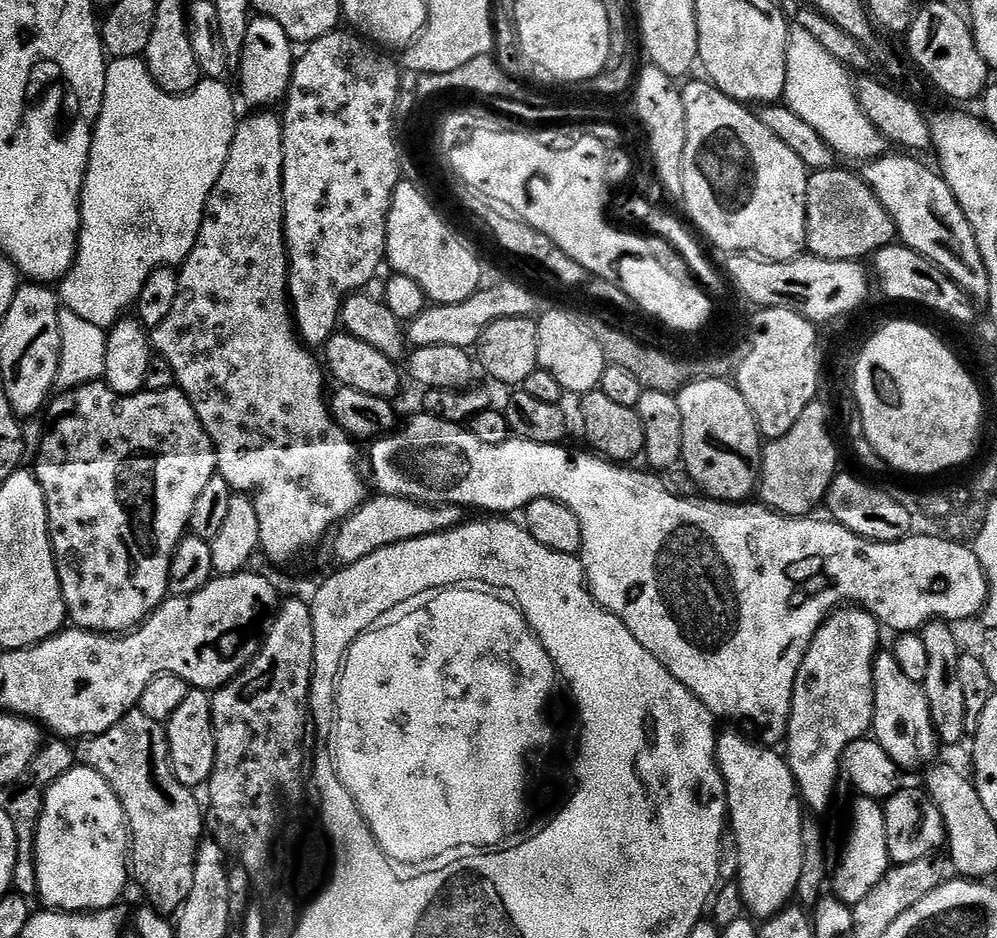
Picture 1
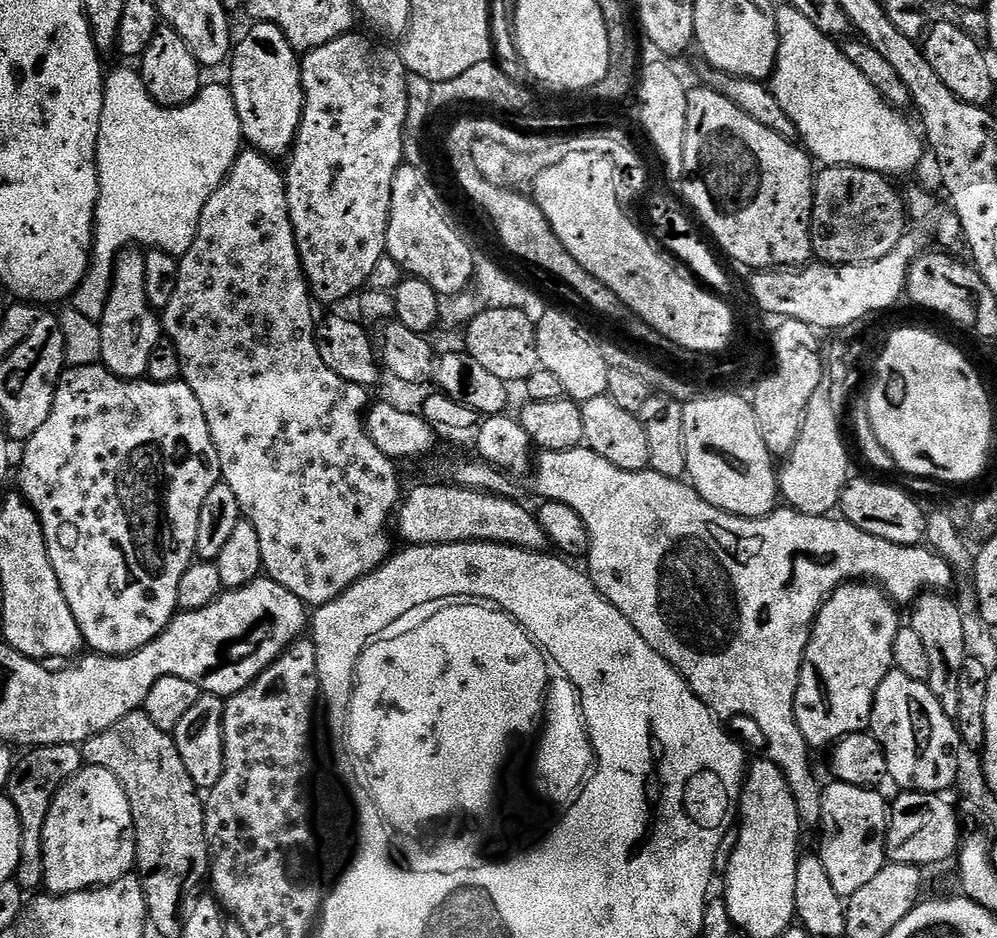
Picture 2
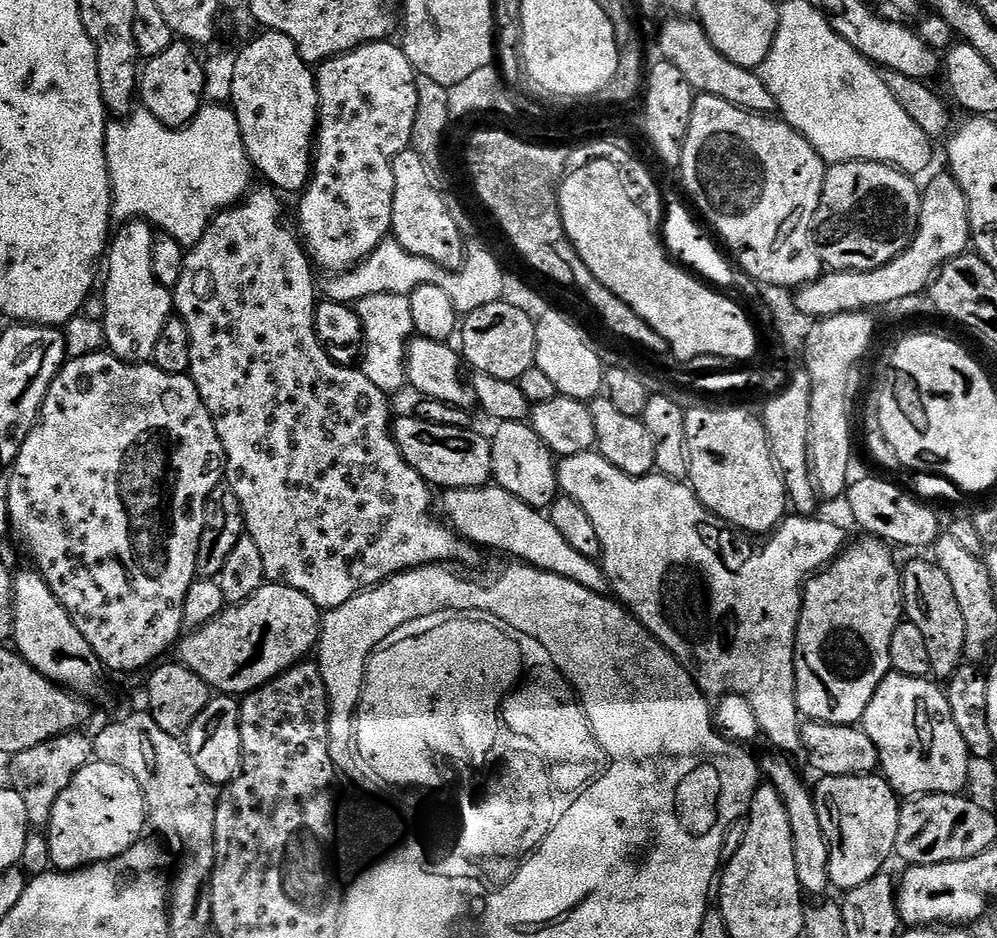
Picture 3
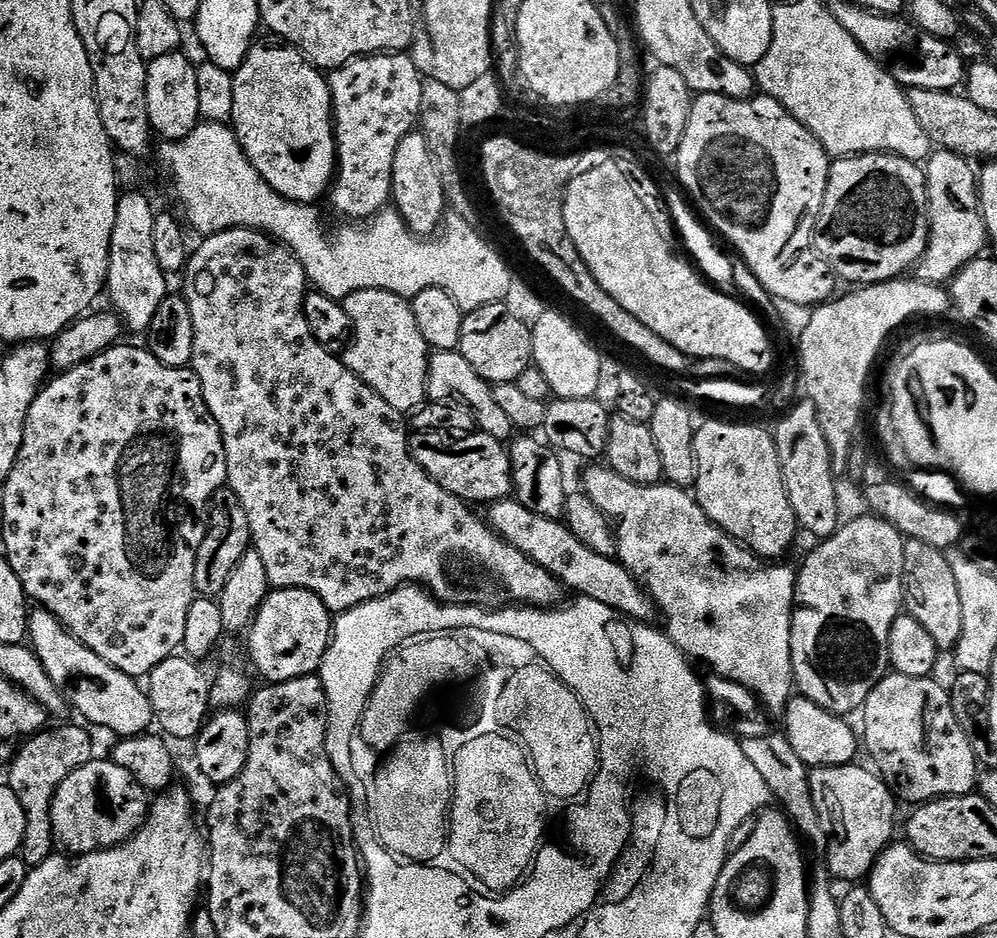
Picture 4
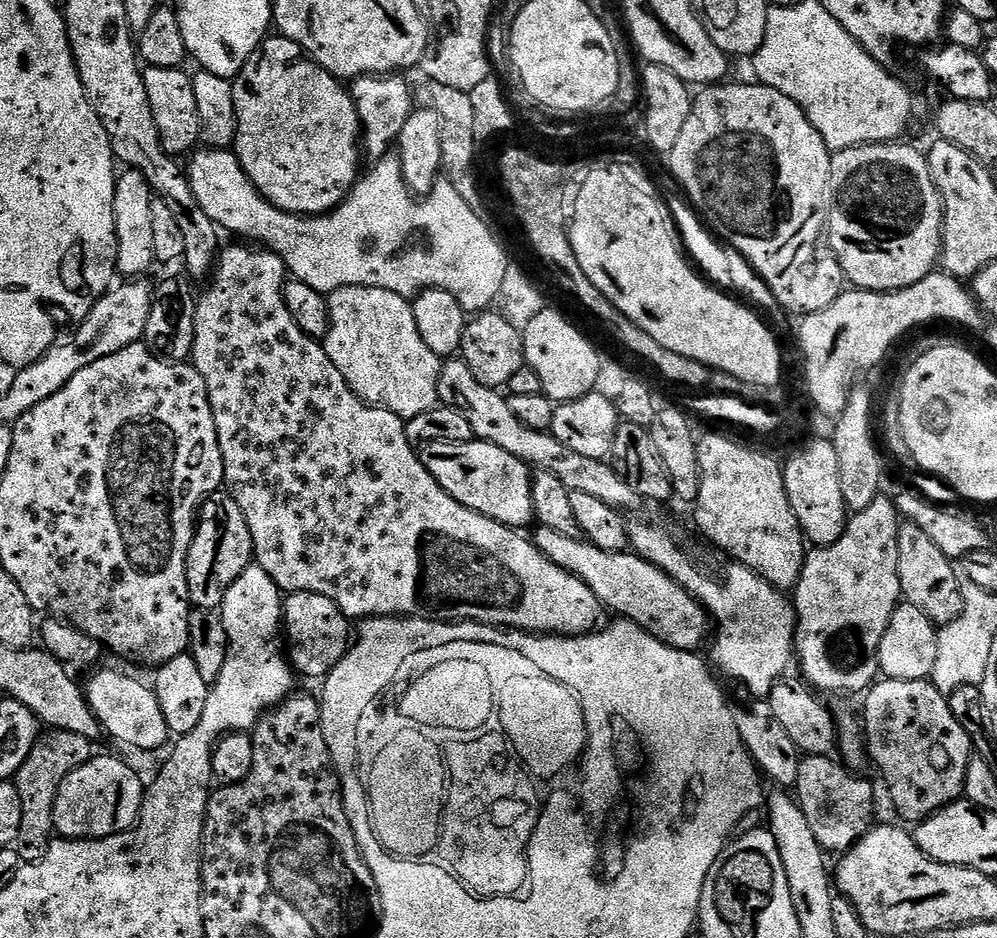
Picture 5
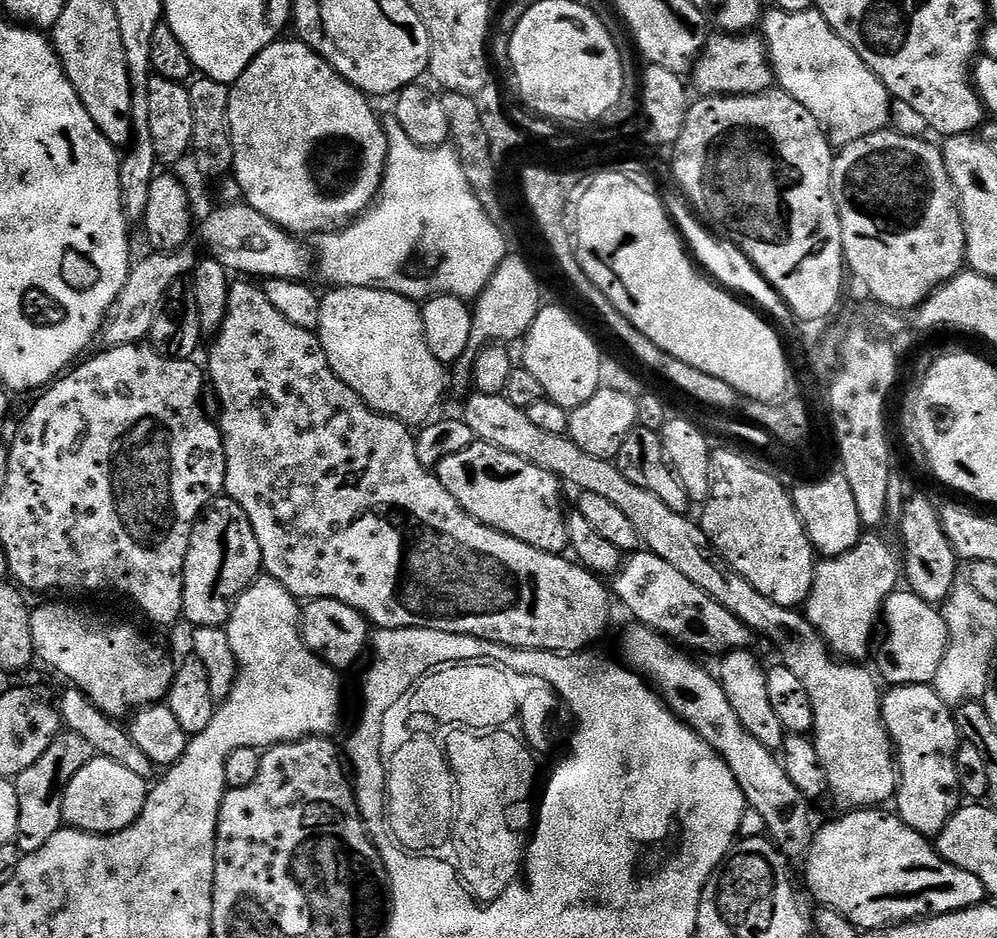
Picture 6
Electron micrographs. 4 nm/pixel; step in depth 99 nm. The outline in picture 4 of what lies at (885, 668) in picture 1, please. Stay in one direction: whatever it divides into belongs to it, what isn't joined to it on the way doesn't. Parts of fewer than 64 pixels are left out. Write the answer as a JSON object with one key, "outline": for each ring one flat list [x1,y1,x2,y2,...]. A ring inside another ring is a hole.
{"outline":[[889,674,882,682,878,682,878,686,874,686,874,690,866,698,862,715,863,747,868,747,873,760,871,763,880,779,901,801,909,800,912,806,919,806,930,800,943,800,945,796,971,796,977,791,976,752,964,733,965,725,954,714,949,689,945,685,943,688,936,678]]}

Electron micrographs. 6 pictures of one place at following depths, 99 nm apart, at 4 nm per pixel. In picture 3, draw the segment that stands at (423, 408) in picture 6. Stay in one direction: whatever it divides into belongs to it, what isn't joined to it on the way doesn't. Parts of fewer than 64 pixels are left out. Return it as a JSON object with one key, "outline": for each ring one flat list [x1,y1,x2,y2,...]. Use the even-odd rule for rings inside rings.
{"outline":[[374,294,357,301,355,311,364,332,364,347,360,362,361,372,386,394,405,387,405,350,415,333,408,297,394,294]]}

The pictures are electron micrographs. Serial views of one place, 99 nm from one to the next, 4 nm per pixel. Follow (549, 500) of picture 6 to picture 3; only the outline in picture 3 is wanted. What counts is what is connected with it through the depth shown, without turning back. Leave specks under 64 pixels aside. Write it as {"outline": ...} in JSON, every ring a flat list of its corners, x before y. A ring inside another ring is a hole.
{"outline":[[416,415,396,416,392,426,392,436,404,461,414,470,418,470,420,477,437,489,482,488,492,480,492,441,487,435,479,436,476,430,438,426,420,420]]}

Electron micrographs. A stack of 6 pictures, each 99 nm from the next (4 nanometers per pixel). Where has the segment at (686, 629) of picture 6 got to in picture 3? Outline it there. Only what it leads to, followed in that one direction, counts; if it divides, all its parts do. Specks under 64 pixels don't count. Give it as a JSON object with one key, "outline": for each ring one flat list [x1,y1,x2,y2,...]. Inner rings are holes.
{"outline":[[495,486,445,488,438,496,438,512,448,527,469,545,501,552,508,556,504,558,558,574,558,578,570,578,570,582,578,582,578,586,586,586,591,592,604,594,609,591,608,579,597,561,573,550,541,509,526,506,506,490]]}

